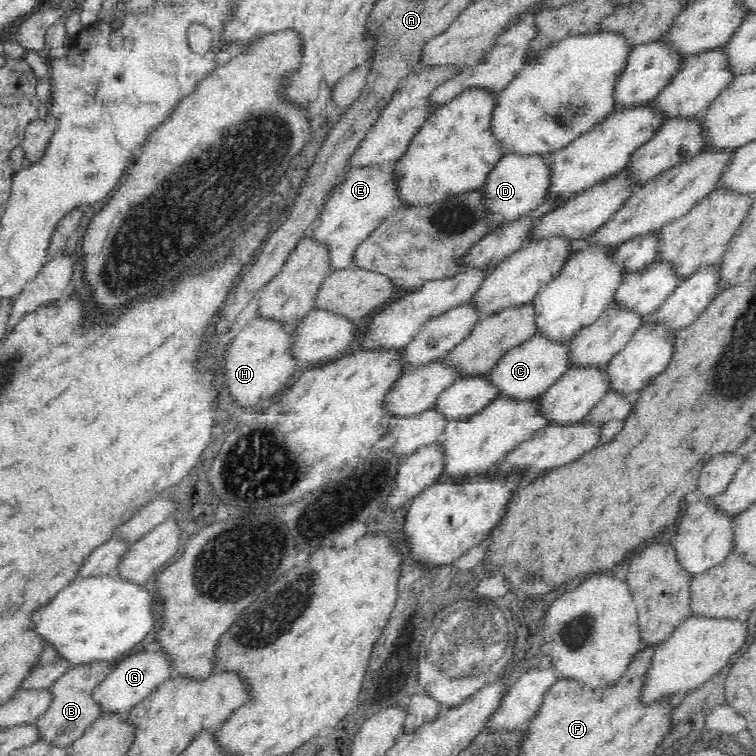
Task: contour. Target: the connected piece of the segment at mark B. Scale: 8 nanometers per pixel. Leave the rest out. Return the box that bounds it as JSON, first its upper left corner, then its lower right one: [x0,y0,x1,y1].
[33,662,113,749]

